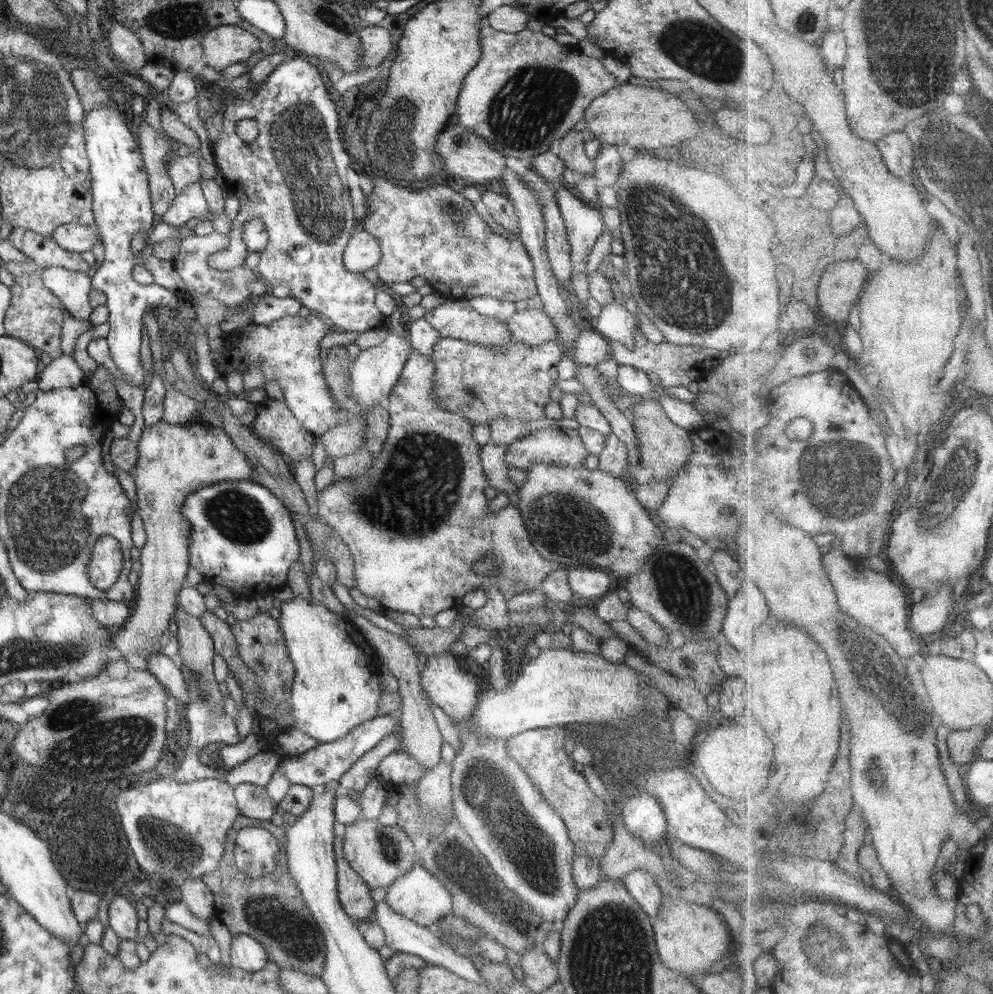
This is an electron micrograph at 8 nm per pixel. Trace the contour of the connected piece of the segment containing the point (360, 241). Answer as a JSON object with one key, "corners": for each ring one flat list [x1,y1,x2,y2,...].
{"corners":[[358,229,344,247,344,268,350,272,363,273,374,268,380,257,381,250,377,238,364,229]]}

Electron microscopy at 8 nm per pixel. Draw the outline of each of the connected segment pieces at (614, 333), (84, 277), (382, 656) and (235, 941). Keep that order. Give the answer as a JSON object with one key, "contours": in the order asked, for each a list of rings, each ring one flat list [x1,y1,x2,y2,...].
{"contours":[[[619,295,617,300,602,305,598,319,593,319,590,326,604,338,617,340,629,349,634,348,634,330,637,326,636,317,630,316]],[[49,266,41,272,47,290,55,295,66,310,77,320,90,320,93,308,90,294,93,291,91,275,60,266]],[[347,609,347,616,351,618,350,622,356,628,356,631,375,650,380,663,385,664,390,672,396,676,399,682,398,692,403,704,399,711,399,718,401,720,404,750,408,751,423,766,424,772,430,772,434,768,433,766,436,766,441,759,440,748,445,741,442,739,436,719,434,719,434,715,430,710,430,705,425,699,426,693,422,691,421,669,418,667,420,663,417,653,413,651,413,648,405,640,390,634,390,632,386,632,386,630,382,630,382,628,378,628,378,626,374,626,363,615]],[[238,934,231,940,230,958,231,967,253,973,267,966,269,954,260,942,248,934]]]}

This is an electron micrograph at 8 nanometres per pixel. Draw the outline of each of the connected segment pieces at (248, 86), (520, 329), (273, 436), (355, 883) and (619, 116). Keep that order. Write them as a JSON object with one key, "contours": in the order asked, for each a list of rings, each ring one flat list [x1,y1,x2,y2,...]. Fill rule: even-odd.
{"contours":[[[204,66,203,71,196,75,198,81,198,93,201,97,210,100,222,100,224,104,229,105,236,100,250,100,260,91,260,84,250,82,250,74,244,73,237,78,227,80,222,76,222,71,214,70,211,66]],[[536,308,516,311,507,327,516,341,528,346,540,346,557,338,557,328,552,319,543,310]],[[267,396,258,403,256,412,250,428,262,442,273,446,291,468,303,456,311,456,316,435,297,420,284,401]],[[335,836,333,849,336,853,337,895,343,909,356,922,370,920,376,903,370,896,371,888,344,858,343,838]],[[631,81,608,90,598,98,595,98,583,114,586,118,586,126,596,140,600,143,616,146,634,146,636,150,658,149,665,146,676,146,684,142,686,138,700,135,703,124,698,123,696,116,689,109,688,104,675,94,668,93,657,87,656,84]]]}

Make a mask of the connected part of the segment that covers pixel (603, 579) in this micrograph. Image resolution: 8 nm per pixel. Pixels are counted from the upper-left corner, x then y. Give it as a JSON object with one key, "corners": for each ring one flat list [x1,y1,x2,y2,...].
{"corners":[[566,568,568,586,576,596,582,598,603,597,610,592,615,579,610,572,602,569]]}

